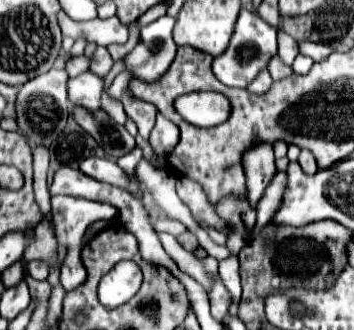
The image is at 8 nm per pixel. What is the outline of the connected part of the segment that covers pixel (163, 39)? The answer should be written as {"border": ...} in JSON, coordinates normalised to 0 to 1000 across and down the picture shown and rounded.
{"border":[[[455,48],[421,79],[398,85],[398,115],[381,152],[353,170],[353,194],[376,230],[432,248],[477,212],[500,158],[500,133],[483,109],[489,79],[494,55]]]}

